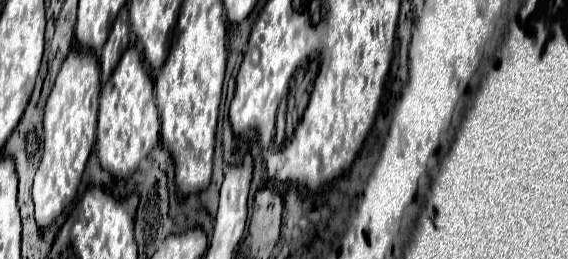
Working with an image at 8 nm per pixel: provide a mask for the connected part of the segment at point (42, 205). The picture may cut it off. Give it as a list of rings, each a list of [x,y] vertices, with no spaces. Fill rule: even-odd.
[[[70,52],[62,62],[54,88],[44,106],[44,152],[34,176],[32,198],[36,222],[46,228],[76,196],[86,160],[96,140],[96,116],[100,94],[100,66],[88,52]]]

